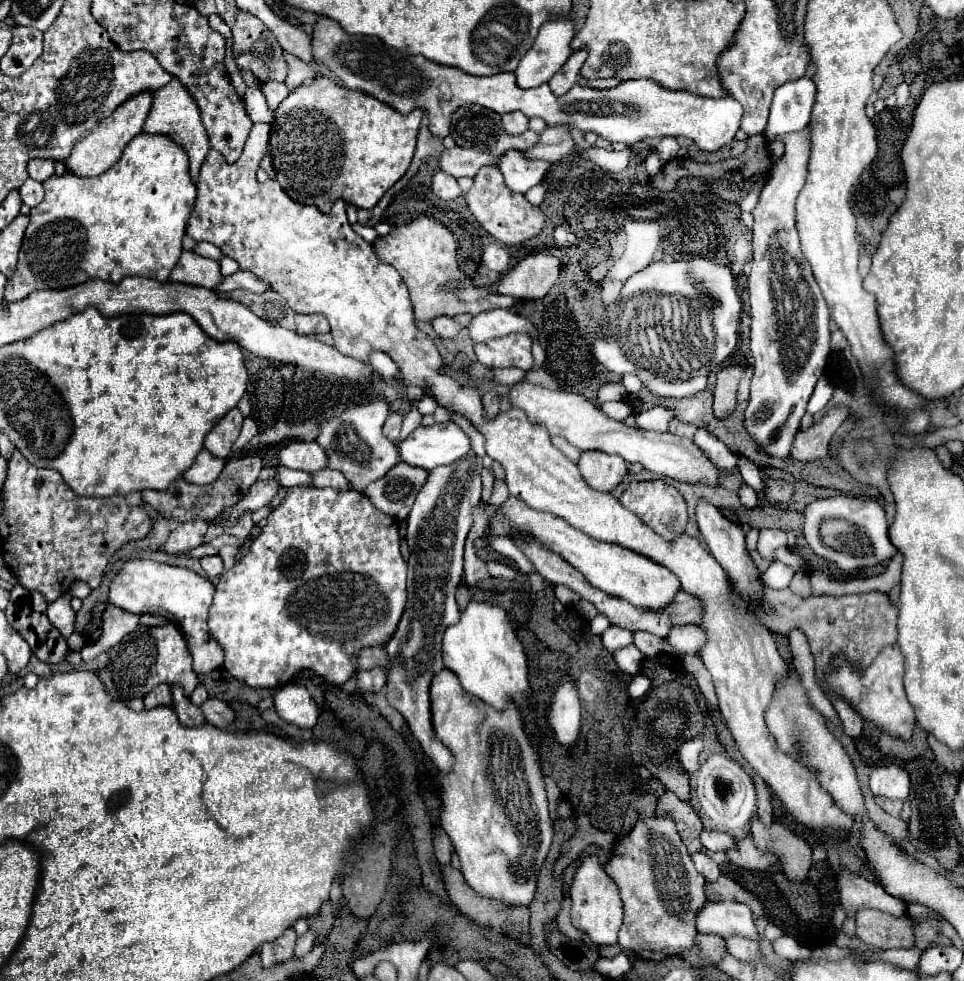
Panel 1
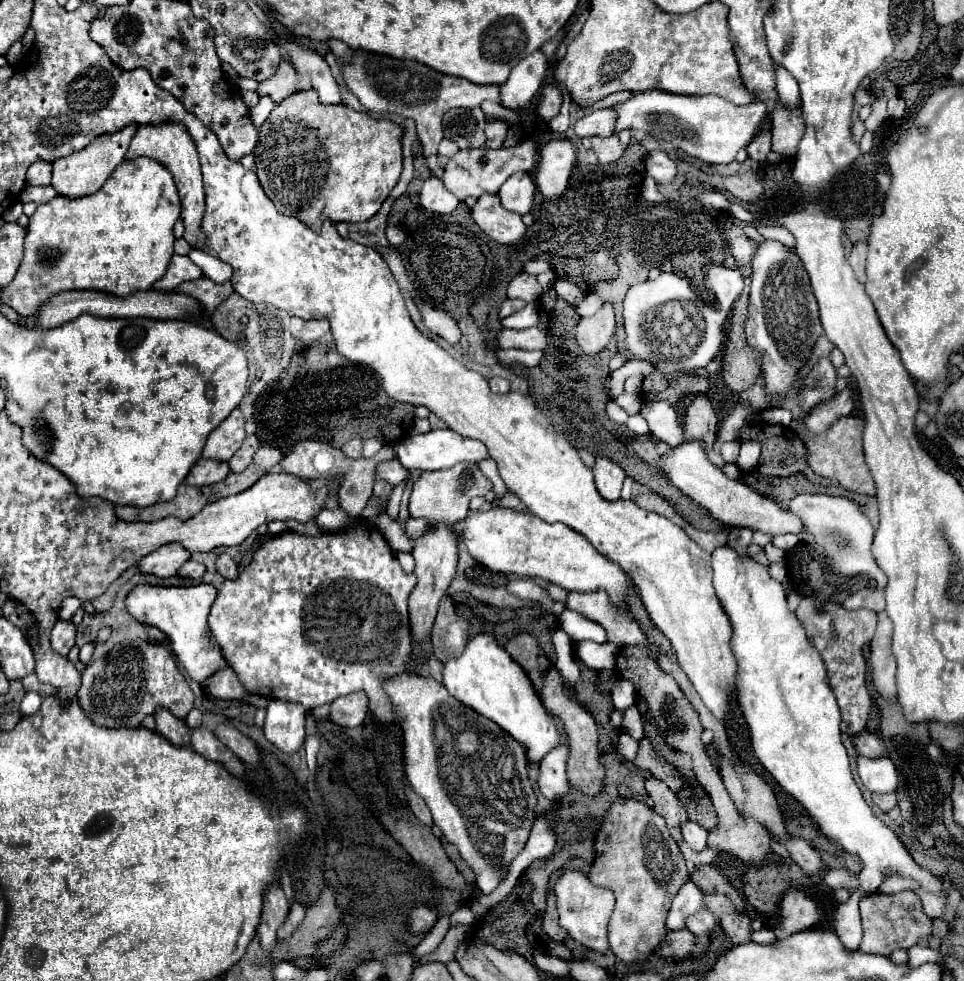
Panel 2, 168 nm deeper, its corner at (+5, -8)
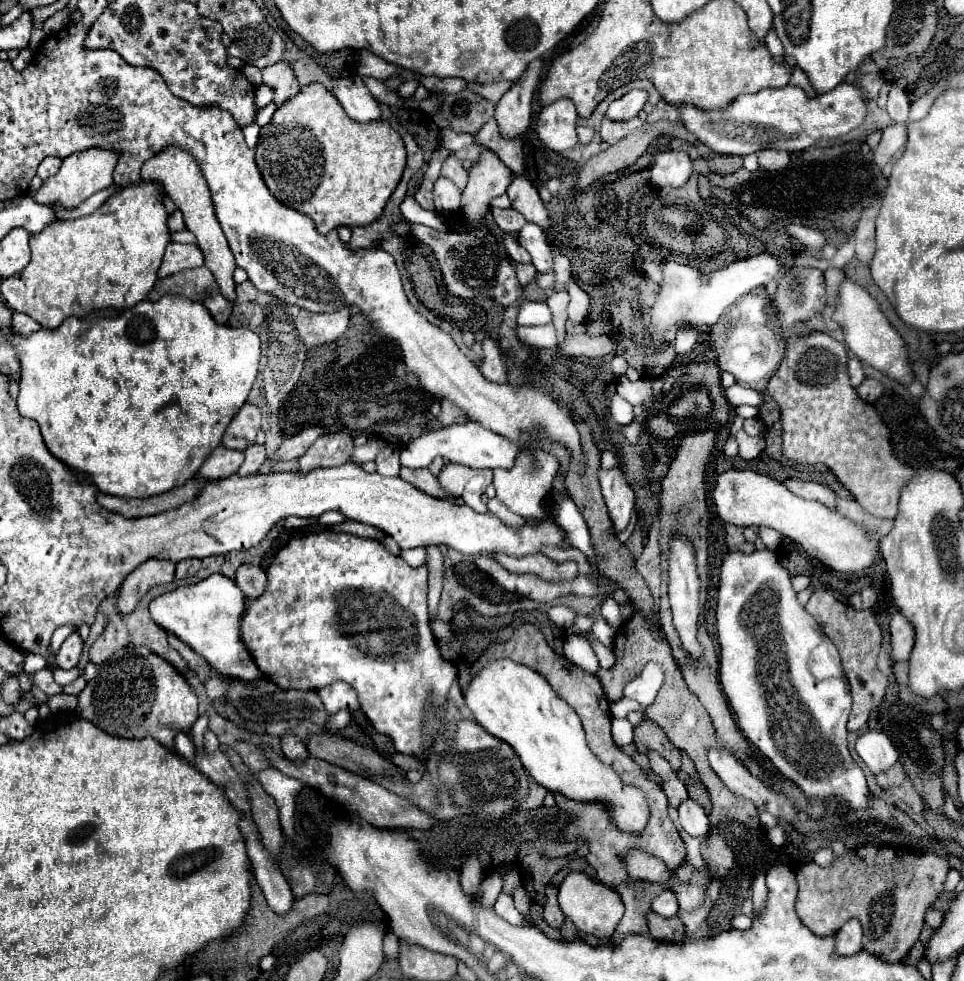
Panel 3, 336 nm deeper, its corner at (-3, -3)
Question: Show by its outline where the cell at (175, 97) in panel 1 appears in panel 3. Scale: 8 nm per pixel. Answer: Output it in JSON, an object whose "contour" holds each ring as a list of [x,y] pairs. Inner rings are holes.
{"contour":[[[166,147],[158,155],[154,155],[150,161],[146,161],[146,165],[142,167],[142,179],[144,181],[152,181],[152,183],[160,183],[164,193],[182,211],[186,229],[196,237],[200,251],[204,253],[204,265],[216,277],[216,283],[220,285],[220,293],[224,293],[224,297],[228,297],[234,303],[236,291],[234,291],[232,273],[236,269],[236,263],[234,263],[232,251],[228,249],[226,237],[224,237],[224,233],[222,233],[222,229],[220,229],[220,225],[218,225],[218,221],[214,217],[210,189],[208,189],[208,185],[204,181],[204,175],[200,173],[200,167],[192,159],[192,155],[186,153],[184,149],[178,149],[178,147]]]}

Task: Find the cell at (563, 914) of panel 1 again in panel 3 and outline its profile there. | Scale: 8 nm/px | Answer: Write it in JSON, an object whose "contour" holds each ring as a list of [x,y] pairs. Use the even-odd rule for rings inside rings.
{"contour":[[[548,885],[546,887],[546,903],[544,903],[544,921],[554,927],[554,929],[560,929],[562,923],[564,923],[564,915],[558,907],[558,889],[554,885]]]}

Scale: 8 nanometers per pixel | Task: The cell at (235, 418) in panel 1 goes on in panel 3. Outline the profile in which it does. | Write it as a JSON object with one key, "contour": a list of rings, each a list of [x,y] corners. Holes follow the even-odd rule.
{"contour":[[[246,403],[232,419],[232,423],[228,425],[224,437],[222,437],[222,445],[230,447],[230,449],[240,449],[244,451],[246,447],[250,447],[256,439],[256,433],[260,431],[260,409],[252,403]]]}

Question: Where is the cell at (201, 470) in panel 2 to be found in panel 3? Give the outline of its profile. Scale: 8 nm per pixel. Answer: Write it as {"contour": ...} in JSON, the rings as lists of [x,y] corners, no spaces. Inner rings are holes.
{"contour":[[[216,447],[208,459],[204,461],[204,465],[198,471],[198,477],[202,479],[226,479],[234,473],[238,473],[238,467],[244,463],[244,451],[236,451],[236,449],[226,449],[226,447]]]}

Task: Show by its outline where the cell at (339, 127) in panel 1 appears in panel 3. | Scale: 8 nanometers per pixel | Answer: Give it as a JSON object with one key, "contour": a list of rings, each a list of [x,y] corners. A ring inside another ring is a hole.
{"contour":[[[312,83],[302,87],[294,99],[280,105],[272,121],[260,129],[256,165],[270,193],[280,203],[308,215],[316,229],[326,235],[334,227],[364,227],[380,217],[386,201],[402,177],[406,149],[402,137],[386,121],[372,121],[364,125],[352,121],[322,83]]]}

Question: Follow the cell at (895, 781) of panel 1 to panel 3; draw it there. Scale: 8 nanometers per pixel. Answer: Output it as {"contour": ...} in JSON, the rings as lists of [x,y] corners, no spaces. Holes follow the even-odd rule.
{"contour":[[[864,731],[856,741],[856,753],[872,773],[886,771],[898,761],[896,747],[882,731]]]}

